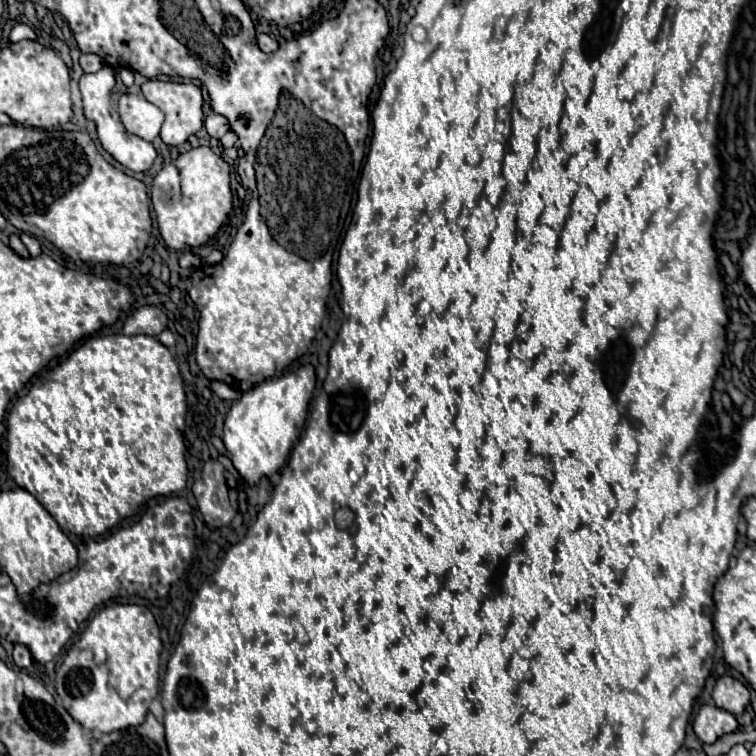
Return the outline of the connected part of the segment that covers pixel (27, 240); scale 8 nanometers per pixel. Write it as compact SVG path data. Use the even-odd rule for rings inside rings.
M22 233L22 235L20 235L20 239L24 243L32 257L38 256L42 253L39 242L33 236Z

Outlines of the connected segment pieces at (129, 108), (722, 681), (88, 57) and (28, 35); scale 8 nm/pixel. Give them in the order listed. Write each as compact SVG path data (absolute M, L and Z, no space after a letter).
M123 94L119 98L119 118L127 132L147 142L153 142L153 138L159 136L163 124L163 112L135 94Z
M721 676L715 684L715 690L713 690L715 706L723 708L735 716L745 712L749 698L751 698L749 688L731 676Z
M81 54L79 62L81 62L83 72L97 72L97 70L101 70L105 66L103 60L99 56L95 56L95 54Z
M19 23L15 25L9 34L9 42L16 43L25 39L36 41L37 35L31 27L25 24Z

